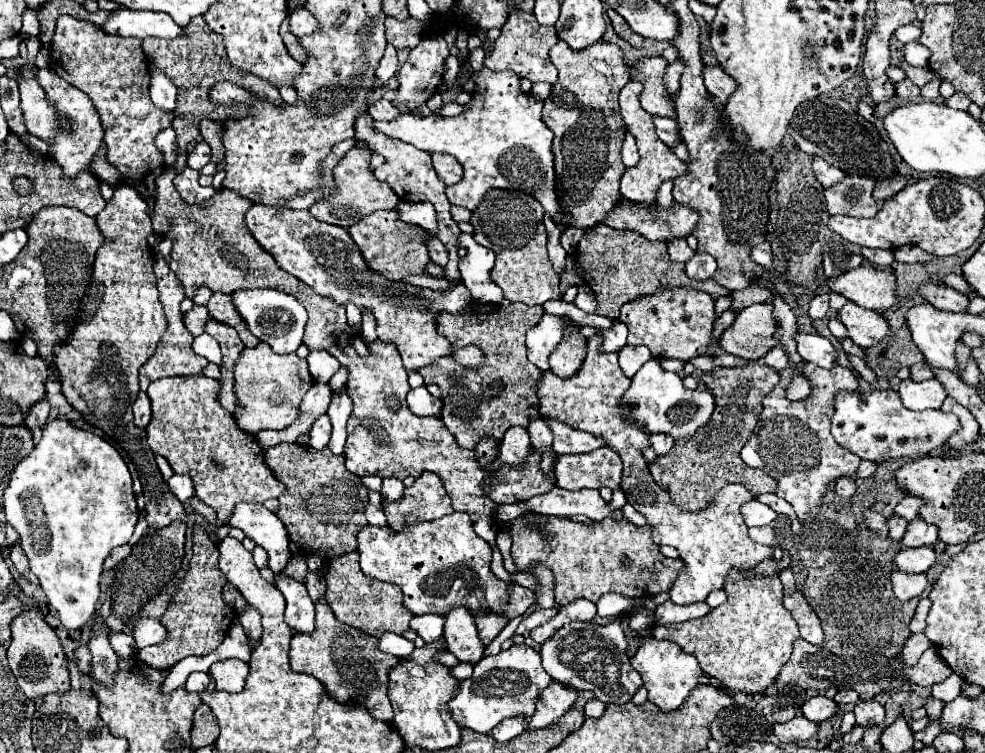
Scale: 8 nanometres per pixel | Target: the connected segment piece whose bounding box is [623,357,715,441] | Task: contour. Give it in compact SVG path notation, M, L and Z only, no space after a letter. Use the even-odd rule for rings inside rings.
M649 359L637 375L631 379L631 387L623 397L625 405L631 405L631 417L641 423L649 433L665 433L675 441L691 439L699 427L707 425L715 411L715 397L707 387L687 389L677 373L665 371L657 359Z

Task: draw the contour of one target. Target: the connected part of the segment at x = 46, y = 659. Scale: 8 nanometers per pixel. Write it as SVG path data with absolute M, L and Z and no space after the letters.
M39 609L21 613L19 617L13 619L11 631L13 631L13 637L7 649L7 659L17 679L17 687L21 687L29 699L43 699L45 695L51 695L51 693L59 693L59 695L67 693L71 689L67 657L63 653L59 637L45 623L43 613Z

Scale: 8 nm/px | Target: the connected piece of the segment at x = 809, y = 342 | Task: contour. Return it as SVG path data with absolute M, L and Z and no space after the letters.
M797 333L795 339L797 339L797 351L803 357L803 361L815 363L823 369L831 369L837 365L837 351L829 339L811 333Z

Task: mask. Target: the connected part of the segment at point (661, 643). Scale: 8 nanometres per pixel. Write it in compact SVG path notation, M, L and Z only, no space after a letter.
M655 637L641 639L641 645L633 655L631 665L635 667L637 673L641 673L643 687L649 691L649 701L663 711L679 709L681 703L689 697L689 693L699 685L699 677L705 675L693 655L681 651L673 641L655 639Z

